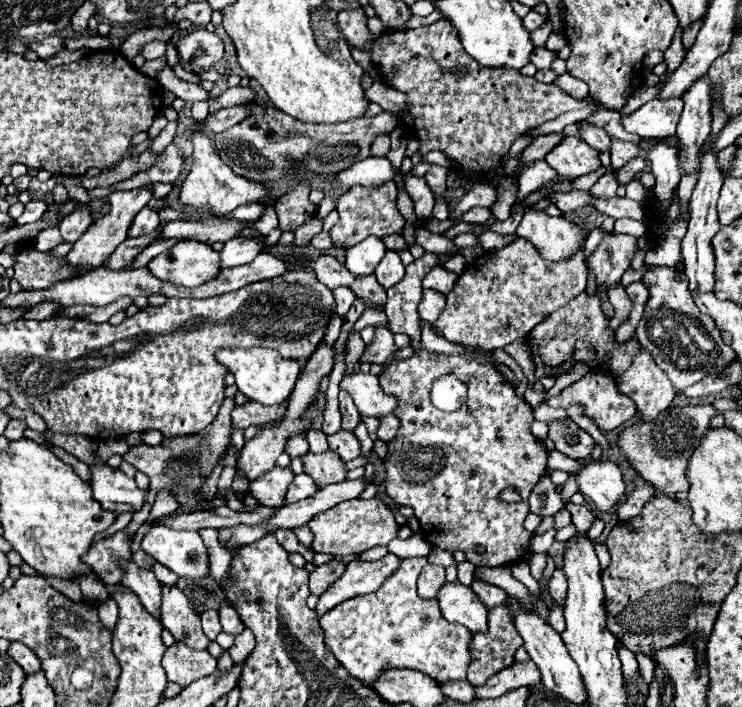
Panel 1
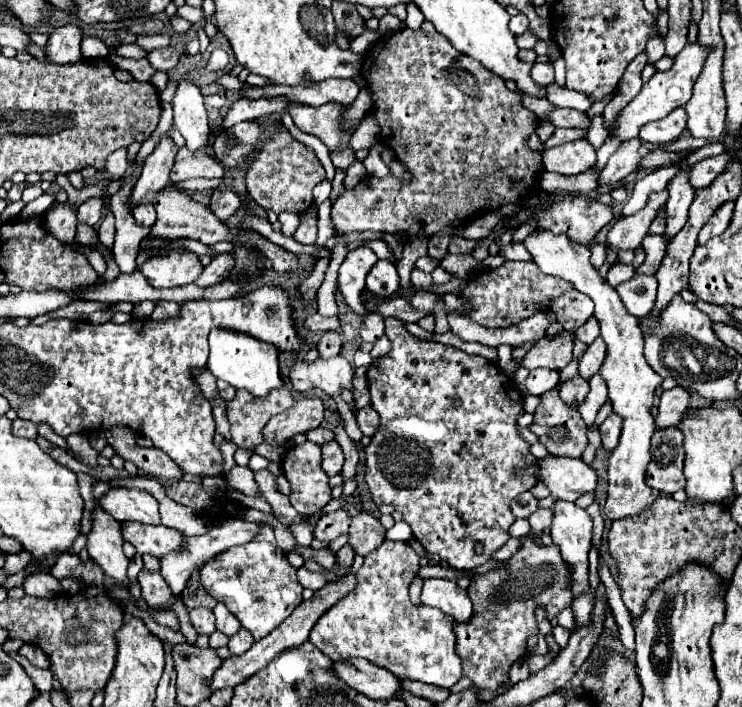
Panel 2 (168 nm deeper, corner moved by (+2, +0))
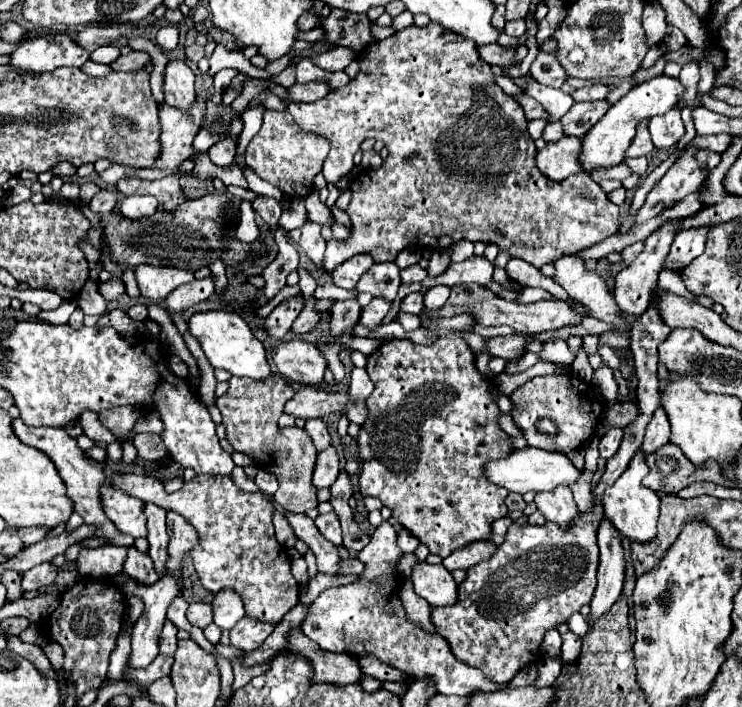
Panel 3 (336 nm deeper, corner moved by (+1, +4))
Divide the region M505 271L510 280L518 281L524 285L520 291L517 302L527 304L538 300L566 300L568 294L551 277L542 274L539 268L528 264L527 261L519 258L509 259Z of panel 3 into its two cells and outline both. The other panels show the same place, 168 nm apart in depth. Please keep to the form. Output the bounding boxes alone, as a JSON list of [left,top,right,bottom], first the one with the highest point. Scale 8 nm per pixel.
[[505,258,568,301],[517,286,556,304]]

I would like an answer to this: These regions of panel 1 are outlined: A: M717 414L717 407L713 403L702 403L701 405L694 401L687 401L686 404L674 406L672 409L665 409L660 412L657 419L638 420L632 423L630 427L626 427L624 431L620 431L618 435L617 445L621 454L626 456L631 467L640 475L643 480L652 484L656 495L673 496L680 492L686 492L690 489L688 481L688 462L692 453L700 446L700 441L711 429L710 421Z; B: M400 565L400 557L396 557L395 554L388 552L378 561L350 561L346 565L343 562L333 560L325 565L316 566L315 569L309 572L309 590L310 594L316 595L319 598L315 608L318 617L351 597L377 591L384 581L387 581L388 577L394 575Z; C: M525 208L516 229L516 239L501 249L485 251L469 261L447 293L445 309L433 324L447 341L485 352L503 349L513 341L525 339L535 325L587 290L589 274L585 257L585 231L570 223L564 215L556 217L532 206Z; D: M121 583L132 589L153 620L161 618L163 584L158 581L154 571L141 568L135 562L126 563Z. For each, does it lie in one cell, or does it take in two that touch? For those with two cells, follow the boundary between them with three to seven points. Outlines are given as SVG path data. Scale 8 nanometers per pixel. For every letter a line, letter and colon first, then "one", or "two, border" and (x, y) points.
A: one
B: two, border (346, 565), (343, 572), (318, 597)
C: two, border (516, 236), (521, 236), (531, 242), (543, 256), (550, 260), (565, 258), (583, 244)
D: one

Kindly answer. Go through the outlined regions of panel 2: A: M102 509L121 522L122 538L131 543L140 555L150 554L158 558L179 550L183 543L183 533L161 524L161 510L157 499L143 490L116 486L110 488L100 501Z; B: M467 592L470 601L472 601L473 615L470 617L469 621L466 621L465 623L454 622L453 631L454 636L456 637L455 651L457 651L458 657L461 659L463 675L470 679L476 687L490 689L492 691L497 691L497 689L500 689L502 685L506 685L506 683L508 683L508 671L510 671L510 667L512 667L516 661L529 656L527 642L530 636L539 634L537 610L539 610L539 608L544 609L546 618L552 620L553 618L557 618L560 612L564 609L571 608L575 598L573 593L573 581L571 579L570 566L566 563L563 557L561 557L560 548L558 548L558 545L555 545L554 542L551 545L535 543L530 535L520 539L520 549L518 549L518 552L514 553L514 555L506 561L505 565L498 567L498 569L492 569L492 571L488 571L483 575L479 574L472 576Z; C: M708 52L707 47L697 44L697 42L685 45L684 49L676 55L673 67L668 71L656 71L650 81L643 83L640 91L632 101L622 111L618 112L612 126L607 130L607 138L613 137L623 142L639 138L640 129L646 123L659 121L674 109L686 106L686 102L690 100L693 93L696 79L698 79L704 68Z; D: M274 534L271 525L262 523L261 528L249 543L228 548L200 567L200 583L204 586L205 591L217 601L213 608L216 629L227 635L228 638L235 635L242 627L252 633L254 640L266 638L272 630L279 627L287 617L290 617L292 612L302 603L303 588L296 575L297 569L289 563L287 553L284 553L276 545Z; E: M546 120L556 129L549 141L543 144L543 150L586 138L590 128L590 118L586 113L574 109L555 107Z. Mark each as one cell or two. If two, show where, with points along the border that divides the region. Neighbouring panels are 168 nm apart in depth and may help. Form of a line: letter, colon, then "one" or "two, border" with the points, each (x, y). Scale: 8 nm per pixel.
A: two, border (121, 522), (124, 519), (133, 519), (145, 524), (160, 524)
B: one
C: one
D: two, border (217, 602), (221, 602), (242, 626)
E: two, border (556, 128), (578, 127), (586, 132)

